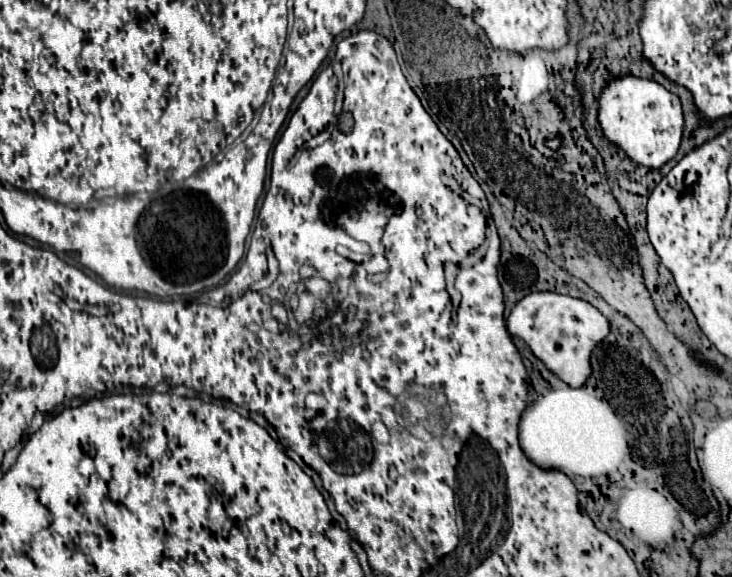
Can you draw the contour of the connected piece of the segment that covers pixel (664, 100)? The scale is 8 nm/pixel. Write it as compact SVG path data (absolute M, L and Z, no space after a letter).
M625 75L611 77L597 101L599 123L605 139L621 149L633 163L659 169L675 157L683 135L683 111L675 93L655 81Z

